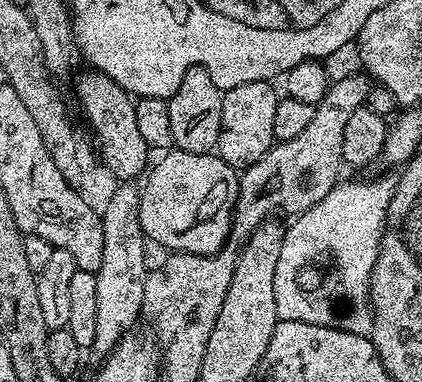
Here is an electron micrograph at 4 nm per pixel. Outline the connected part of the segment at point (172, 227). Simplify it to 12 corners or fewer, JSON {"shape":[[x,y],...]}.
{"shape":[[175,148],[140,189],[145,238],[216,254],[240,189],[216,153]]}

